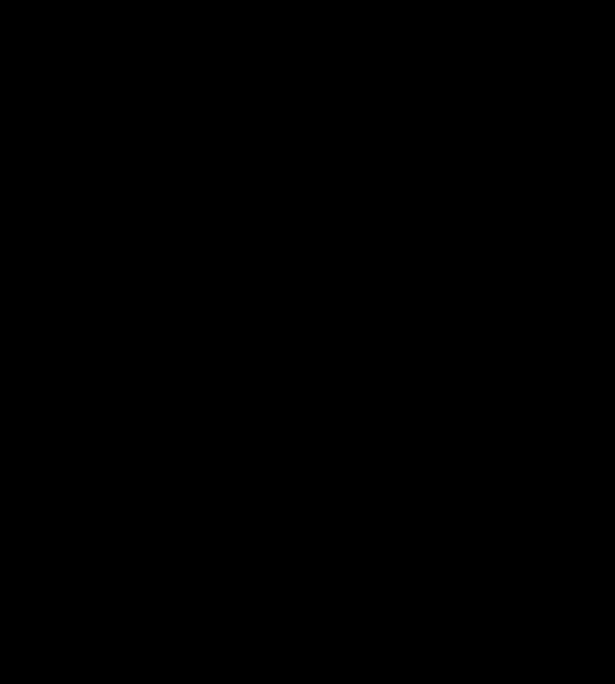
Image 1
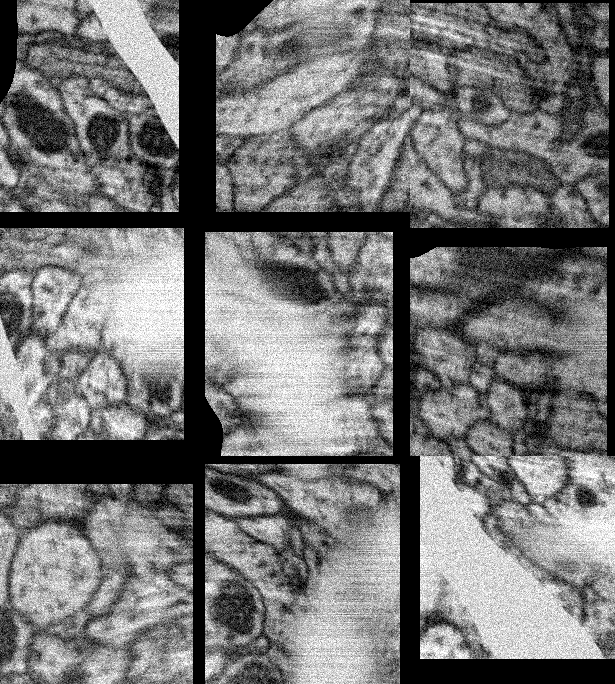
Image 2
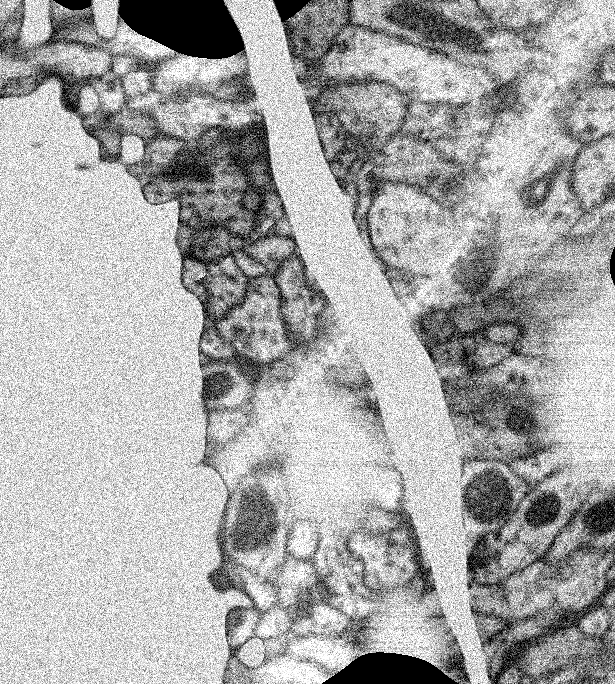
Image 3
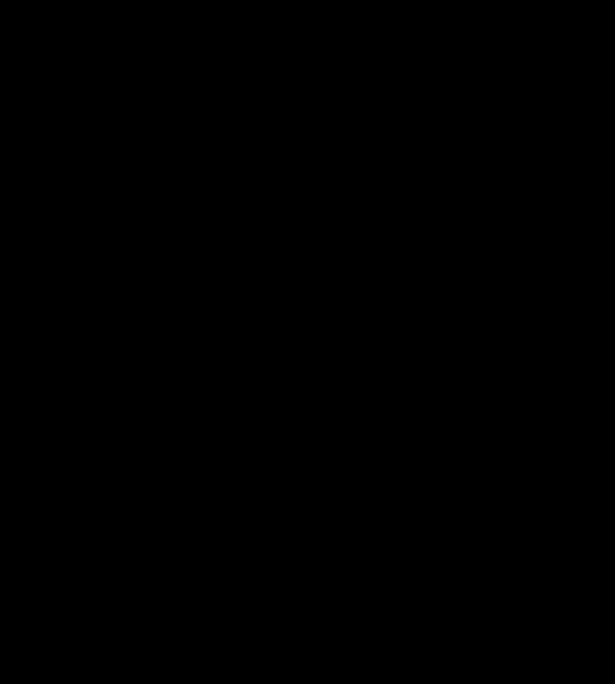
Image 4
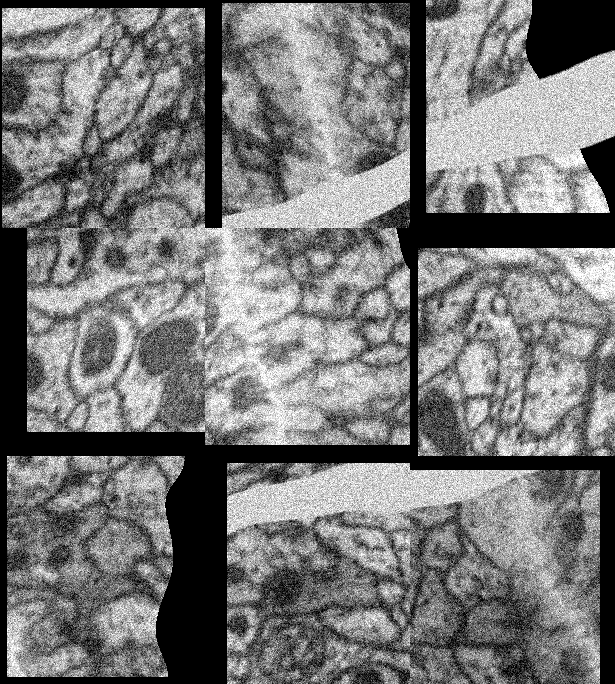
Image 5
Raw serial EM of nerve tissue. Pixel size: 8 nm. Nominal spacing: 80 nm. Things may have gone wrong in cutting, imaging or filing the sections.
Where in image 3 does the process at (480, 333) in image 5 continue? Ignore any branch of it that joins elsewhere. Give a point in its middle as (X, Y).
(339, 570)

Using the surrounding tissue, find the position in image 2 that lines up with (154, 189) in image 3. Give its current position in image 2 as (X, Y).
(485, 22)

